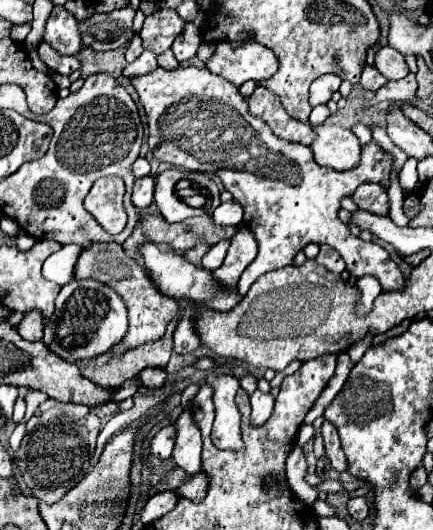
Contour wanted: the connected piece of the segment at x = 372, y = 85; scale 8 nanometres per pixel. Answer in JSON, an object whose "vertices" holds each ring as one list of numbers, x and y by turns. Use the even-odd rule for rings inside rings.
{"vertices":[[365,67,365,71,363,71,363,75,361,75,361,87,363,89,369,89,369,91,377,91,377,89,381,89,383,85,387,83,387,79,375,69,375,67]]}

